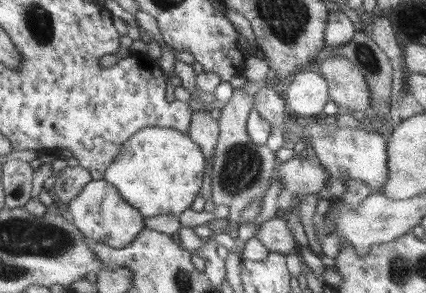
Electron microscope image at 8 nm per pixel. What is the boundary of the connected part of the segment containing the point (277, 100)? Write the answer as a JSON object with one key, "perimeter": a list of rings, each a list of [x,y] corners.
{"perimeter":[[[271,86],[261,87],[254,96],[254,109],[271,123],[271,132],[265,148],[273,152],[279,150],[287,141],[284,122],[288,119],[285,99]]]}

